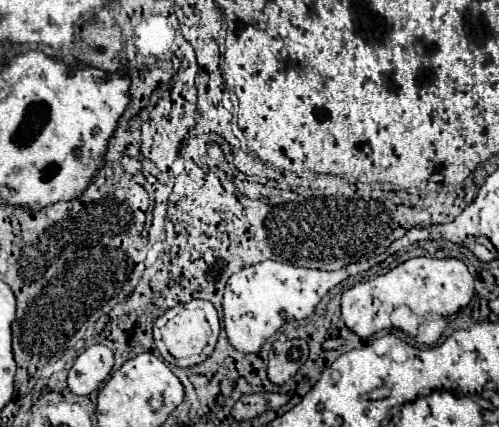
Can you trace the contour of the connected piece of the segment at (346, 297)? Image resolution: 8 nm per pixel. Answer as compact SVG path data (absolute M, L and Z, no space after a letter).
M415 257L377 279L363 281L347 289L341 297L341 311L345 325L361 339L367 339L381 329L389 329L391 311L405 303L423 319L419 325L417 341L421 345L433 345L441 337L445 325L449 323L449 317L465 309L473 299L473 293L473 275L467 271L467 265L461 259Z

